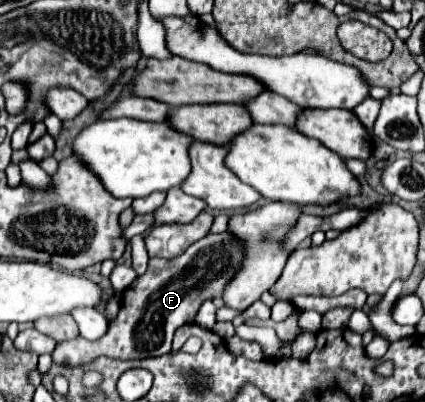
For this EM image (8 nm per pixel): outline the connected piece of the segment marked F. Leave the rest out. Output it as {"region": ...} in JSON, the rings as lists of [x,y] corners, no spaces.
{"region":[[[208,234],[186,248],[184,254],[172,260],[150,258],[146,274],[138,276],[124,292],[122,306],[116,320],[110,324],[106,336],[90,342],[82,336],[58,342],[52,358],[66,366],[84,366],[98,356],[116,360],[136,360],[162,356],[172,350],[172,336],[178,326],[194,322],[194,316],[204,300],[220,298],[226,282],[234,276],[242,262],[242,246],[232,234]]]}

